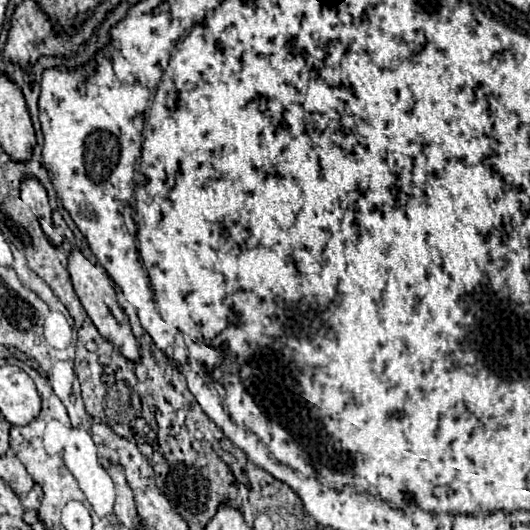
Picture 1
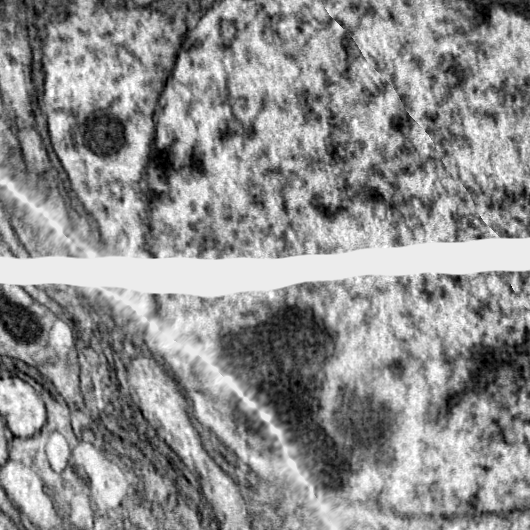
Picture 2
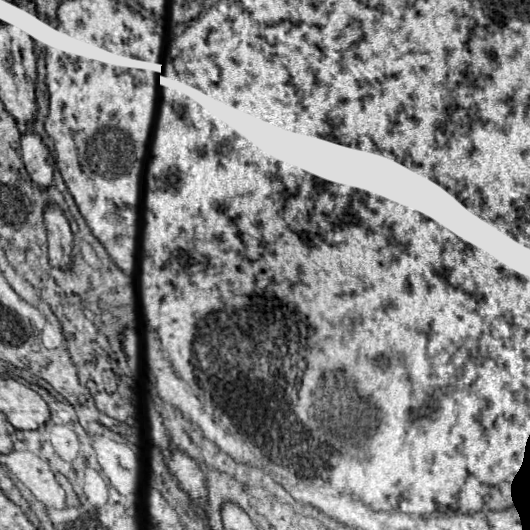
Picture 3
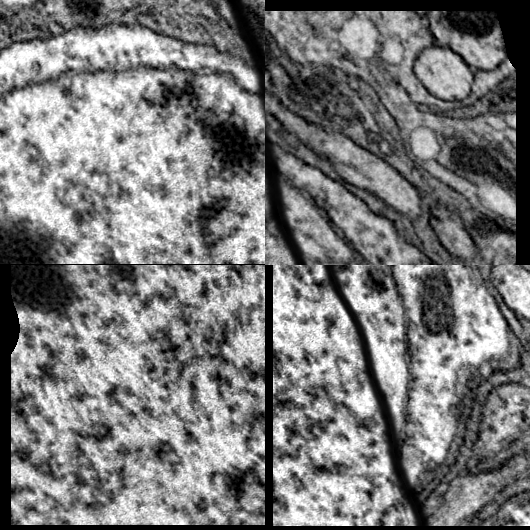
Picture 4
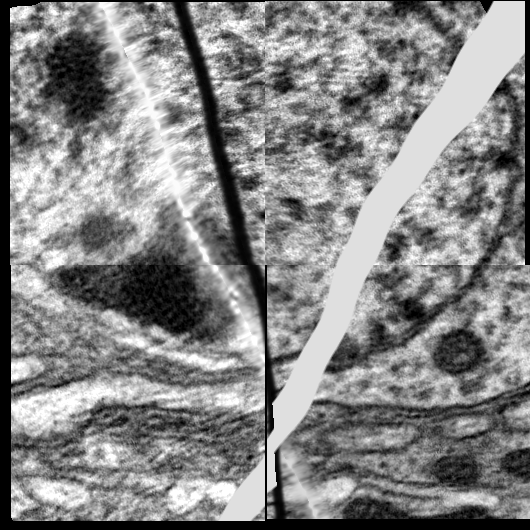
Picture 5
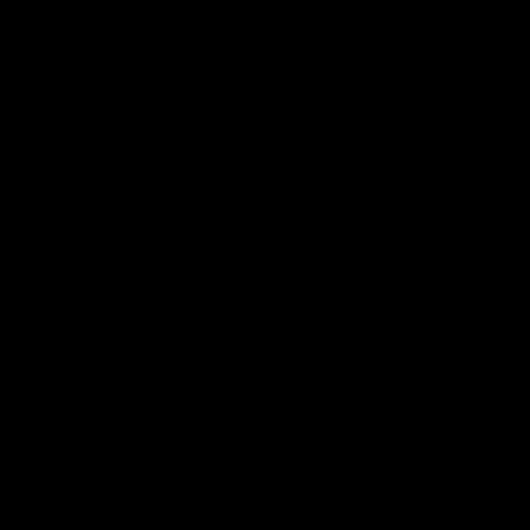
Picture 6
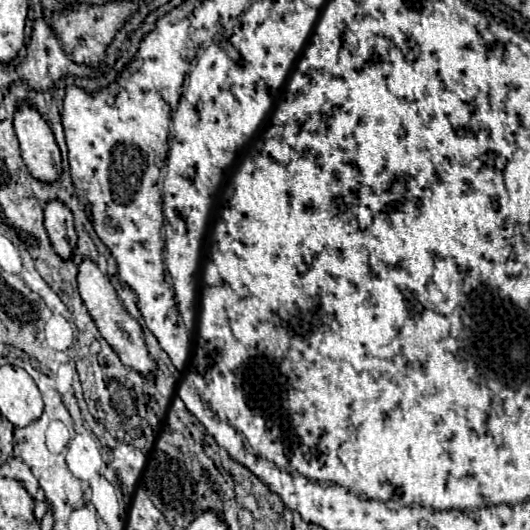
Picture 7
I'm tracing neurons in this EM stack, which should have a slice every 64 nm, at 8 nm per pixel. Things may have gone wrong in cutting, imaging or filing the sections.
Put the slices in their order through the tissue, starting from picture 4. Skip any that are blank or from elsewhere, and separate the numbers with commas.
4, 7, 1, 5, 2, 3

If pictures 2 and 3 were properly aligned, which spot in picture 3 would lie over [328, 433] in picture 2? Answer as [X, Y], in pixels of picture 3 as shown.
[305, 426]

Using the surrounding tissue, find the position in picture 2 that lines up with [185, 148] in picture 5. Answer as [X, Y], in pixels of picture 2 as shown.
[392, 298]

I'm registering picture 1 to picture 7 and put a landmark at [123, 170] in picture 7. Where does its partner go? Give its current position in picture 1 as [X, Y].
[98, 159]

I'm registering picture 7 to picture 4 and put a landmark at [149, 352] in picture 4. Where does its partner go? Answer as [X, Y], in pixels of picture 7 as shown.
[416, 216]

